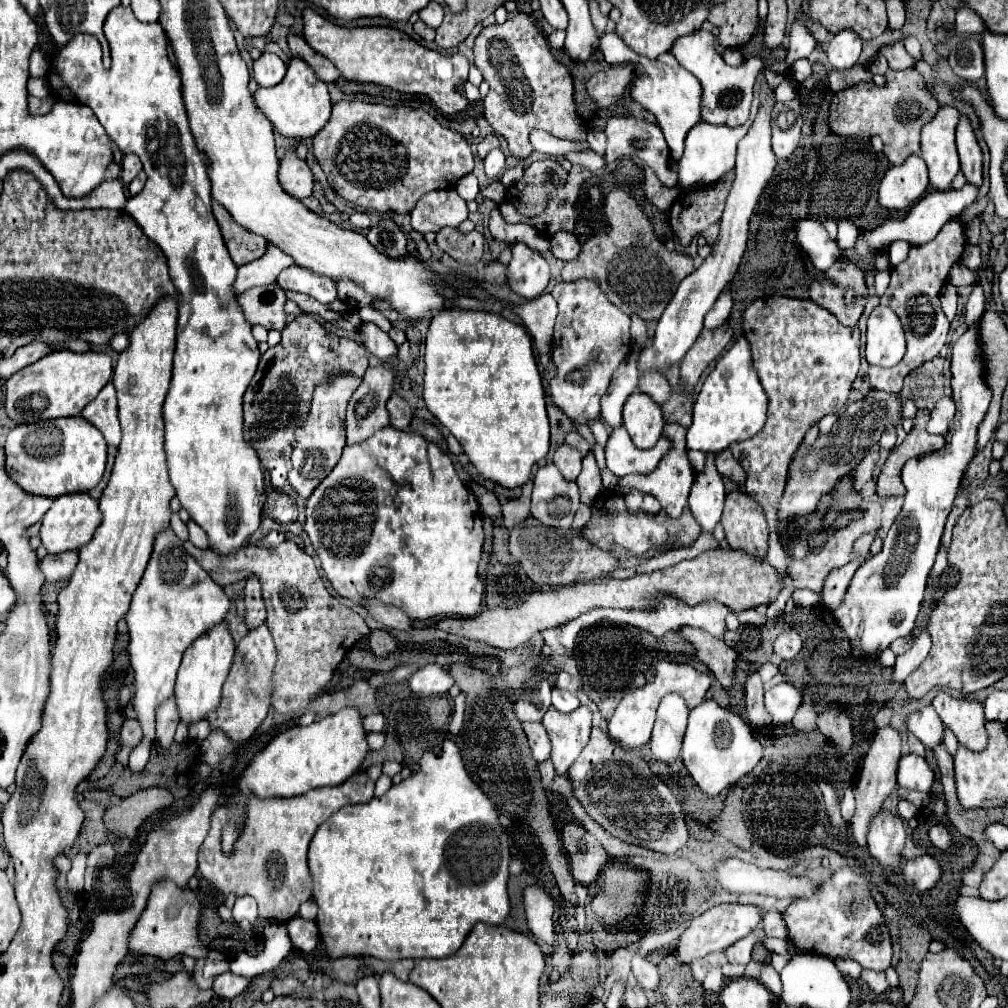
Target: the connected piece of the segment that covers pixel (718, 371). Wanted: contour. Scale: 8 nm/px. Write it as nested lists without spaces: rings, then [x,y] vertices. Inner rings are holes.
[[[741,336],[727,350],[727,354],[723,354],[715,370],[703,382],[703,388],[695,400],[693,424],[687,432],[687,448],[711,454],[723,452],[733,442],[755,436],[763,428],[765,416],[767,416],[767,396],[765,390],[761,388],[757,372],[753,370],[749,342],[745,340],[745,336]]]

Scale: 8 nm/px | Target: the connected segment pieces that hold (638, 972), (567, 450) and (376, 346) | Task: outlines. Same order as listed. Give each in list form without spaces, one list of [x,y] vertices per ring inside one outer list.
[[[637,956],[633,960],[633,976],[637,978],[637,982],[641,984],[641,988],[645,990],[655,990],[659,986],[659,974],[657,974],[657,966],[641,956]]]
[[[561,444],[553,456],[553,464],[559,468],[565,480],[577,480],[581,472],[581,460],[583,456],[569,444]]]
[[[363,322],[361,324],[361,328],[359,328],[359,336],[361,336],[361,342],[363,342],[363,346],[371,352],[371,354],[375,354],[379,360],[383,360],[383,362],[391,362],[393,358],[395,358],[395,354],[397,354],[397,346],[395,346],[395,342],[389,338],[389,334],[387,332],[383,332],[377,324],[373,324],[373,322]]]

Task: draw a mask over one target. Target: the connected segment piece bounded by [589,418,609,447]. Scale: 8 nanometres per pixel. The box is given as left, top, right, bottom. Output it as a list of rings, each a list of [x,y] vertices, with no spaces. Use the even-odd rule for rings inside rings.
[[[598,418],[590,422],[590,430],[592,431],[597,443],[605,447],[609,438],[609,432],[603,422]]]

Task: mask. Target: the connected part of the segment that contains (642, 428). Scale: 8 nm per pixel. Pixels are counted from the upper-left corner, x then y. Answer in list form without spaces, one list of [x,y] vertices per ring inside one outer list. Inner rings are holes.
[[[633,392],[623,408],[623,426],[627,428],[637,448],[647,450],[655,446],[655,442],[661,438],[665,420],[659,404],[655,404],[651,396],[643,392]]]

